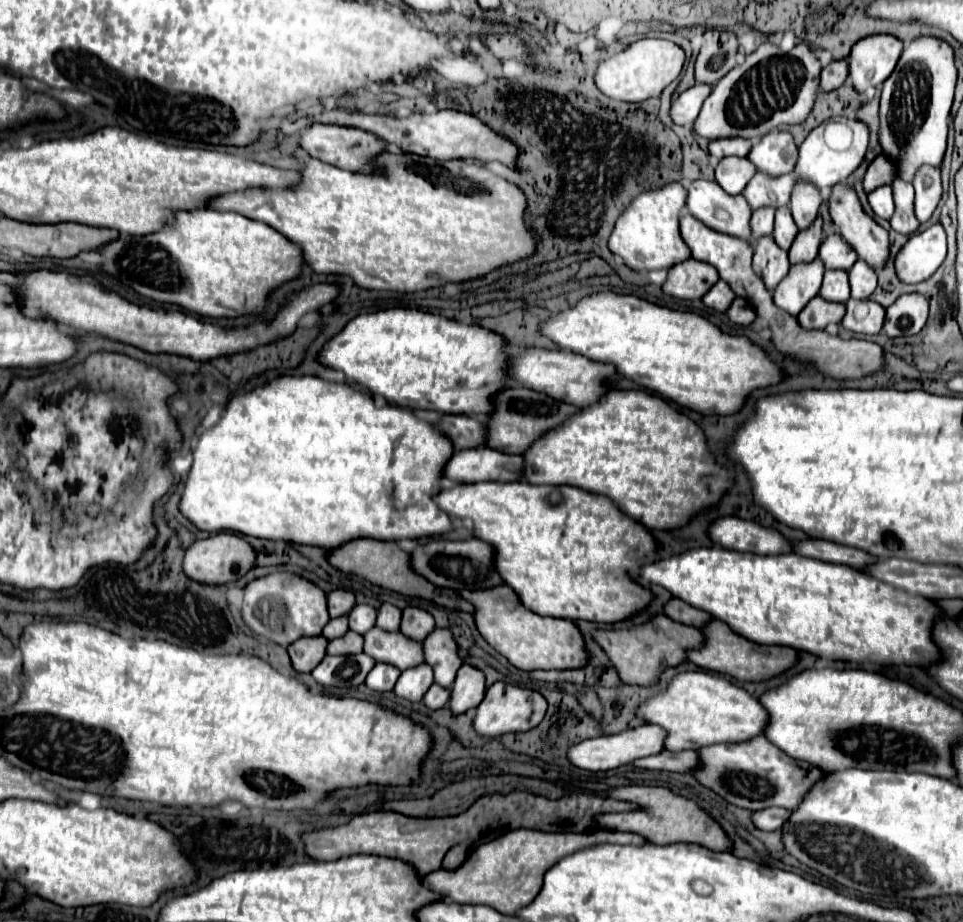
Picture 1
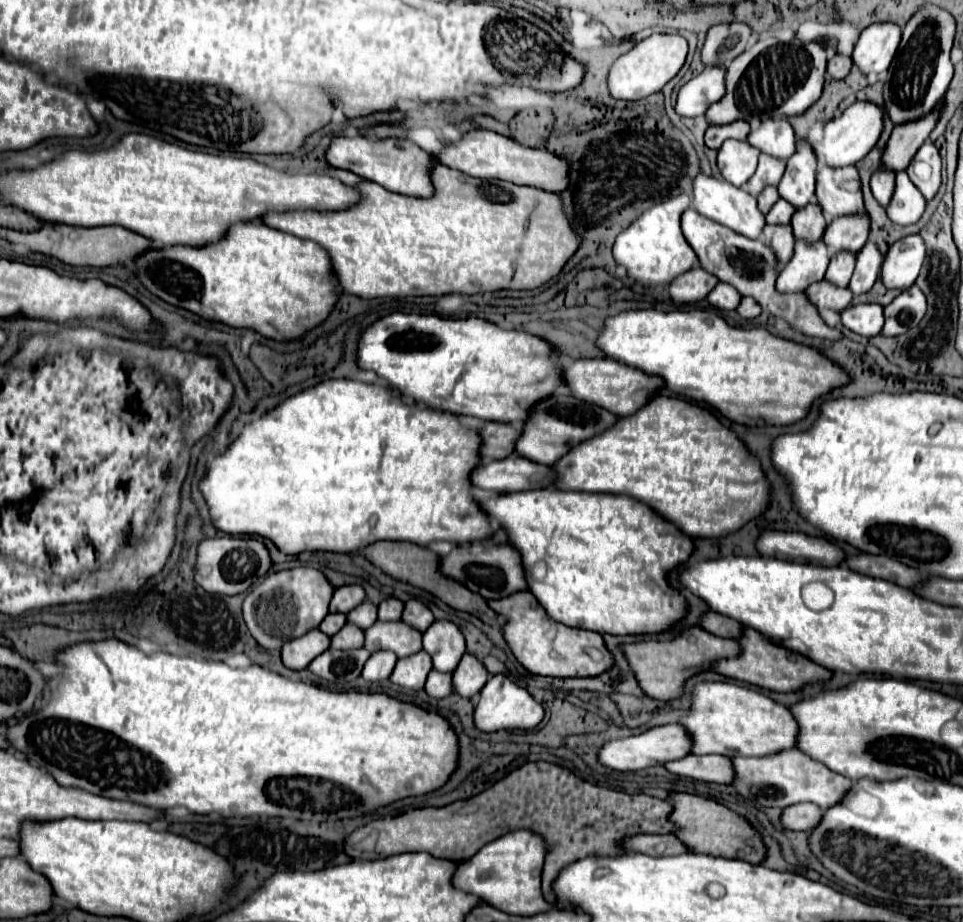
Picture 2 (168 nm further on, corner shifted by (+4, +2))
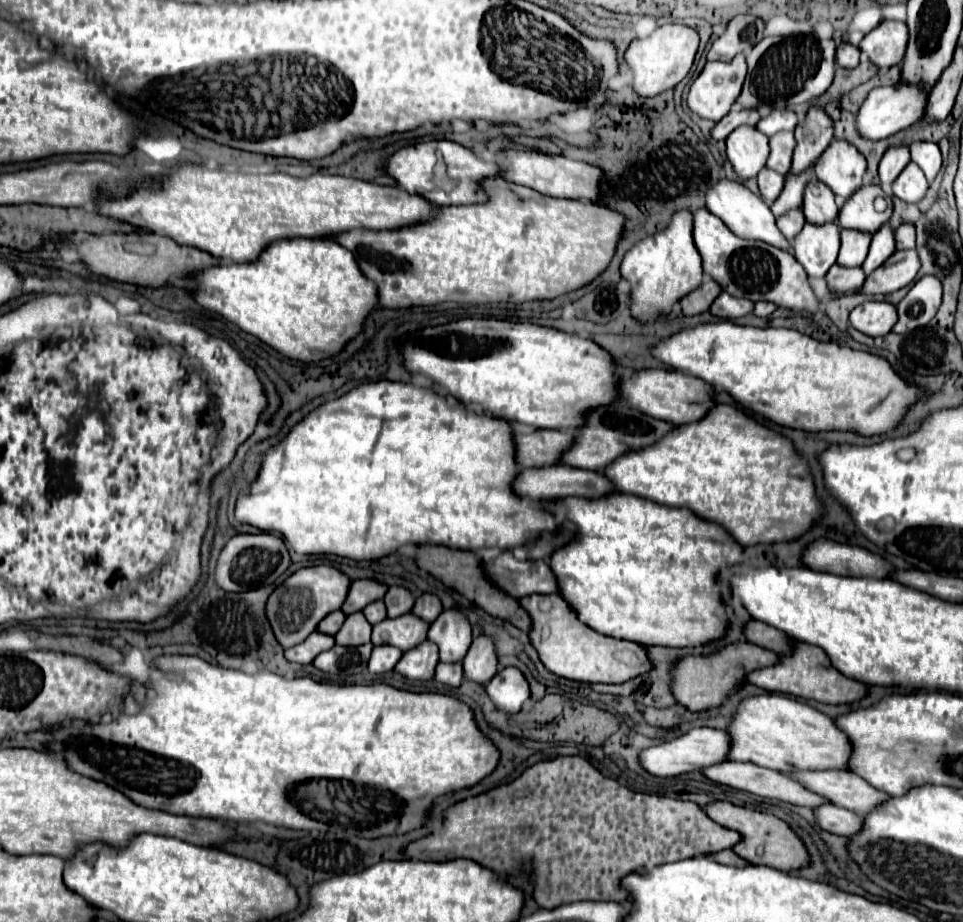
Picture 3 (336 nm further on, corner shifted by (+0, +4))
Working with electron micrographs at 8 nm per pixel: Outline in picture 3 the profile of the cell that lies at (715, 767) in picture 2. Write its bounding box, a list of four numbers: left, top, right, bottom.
[703,760,829,808]

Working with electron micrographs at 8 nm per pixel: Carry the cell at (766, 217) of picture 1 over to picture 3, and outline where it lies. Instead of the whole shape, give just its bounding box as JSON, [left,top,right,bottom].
[757,168,785,204]

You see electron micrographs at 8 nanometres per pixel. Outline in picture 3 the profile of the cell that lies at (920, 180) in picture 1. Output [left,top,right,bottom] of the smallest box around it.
[909,142,941,182]

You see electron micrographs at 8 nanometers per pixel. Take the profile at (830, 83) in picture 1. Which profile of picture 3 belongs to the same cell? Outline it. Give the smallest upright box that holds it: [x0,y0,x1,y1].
[837,42,859,68]

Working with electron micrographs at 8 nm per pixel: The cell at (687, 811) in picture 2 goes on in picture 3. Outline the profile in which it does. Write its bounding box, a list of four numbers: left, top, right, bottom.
[705,802,809,872]

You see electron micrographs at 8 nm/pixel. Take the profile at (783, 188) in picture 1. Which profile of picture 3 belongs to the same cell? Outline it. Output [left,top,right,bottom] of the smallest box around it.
[767,132,795,176]

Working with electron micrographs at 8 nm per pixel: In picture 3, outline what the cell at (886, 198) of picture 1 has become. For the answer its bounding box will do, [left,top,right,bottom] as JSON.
[879,146,909,186]

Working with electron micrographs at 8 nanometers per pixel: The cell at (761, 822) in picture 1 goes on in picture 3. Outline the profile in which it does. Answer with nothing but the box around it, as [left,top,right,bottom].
[813,804,863,836]

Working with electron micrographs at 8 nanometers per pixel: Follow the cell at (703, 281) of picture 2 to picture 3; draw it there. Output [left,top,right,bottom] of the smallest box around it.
[681,280,721,316]

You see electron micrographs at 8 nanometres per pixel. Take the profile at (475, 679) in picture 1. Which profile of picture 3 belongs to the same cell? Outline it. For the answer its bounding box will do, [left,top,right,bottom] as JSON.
[463,634,497,684]

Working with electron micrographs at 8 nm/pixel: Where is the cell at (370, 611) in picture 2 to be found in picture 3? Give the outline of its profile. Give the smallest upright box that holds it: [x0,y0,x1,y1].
[363,600,387,624]

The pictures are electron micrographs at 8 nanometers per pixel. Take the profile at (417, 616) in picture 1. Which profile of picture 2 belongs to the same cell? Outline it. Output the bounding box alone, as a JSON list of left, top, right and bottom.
[401,600,435,632]

